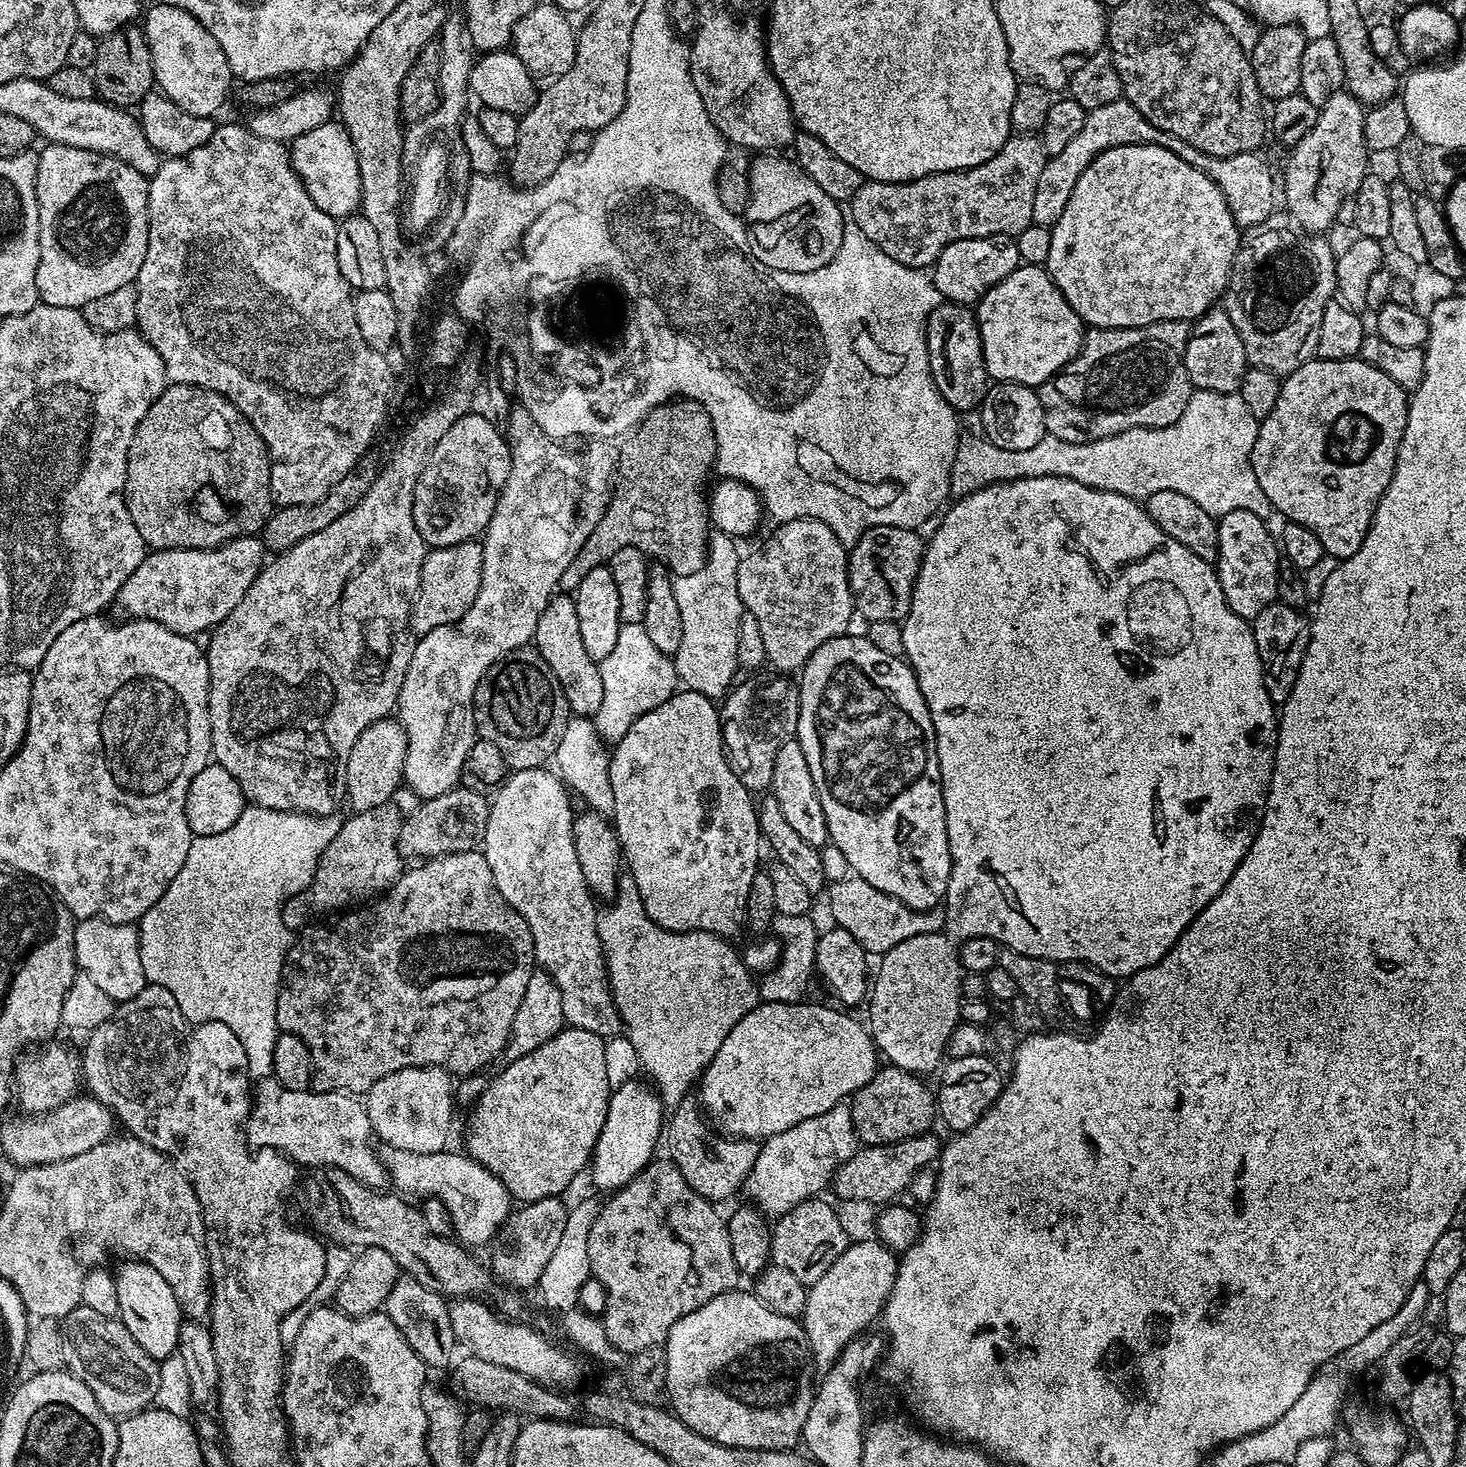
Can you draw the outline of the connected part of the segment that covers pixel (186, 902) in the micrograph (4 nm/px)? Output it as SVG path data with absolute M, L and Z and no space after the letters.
M255 806L245 807L243 814L230 826L230 830L222 830L222 834L210 834L209 836L197 836L190 846L190 854L186 854L186 862L182 862L182 870L174 874L174 882L158 898L150 910L138 922L140 933L140 953L142 954L142 970L145 981L149 985L157 988L170 990L182 1010L182 1014L192 1024L205 1024L206 1022L222 1022L238 1034L238 1042L242 1042L242 1047L246 1049L246 1062L248 1063L248 1075L253 1081L269 1079L272 1076L272 1063L274 1062L274 1042L280 1032L280 1027L276 1021L276 1003L280 993L280 975L284 972L284 962L288 958L288 950L294 943L293 929L286 927L282 922L280 911L284 909L284 904L292 896L297 896L302 890L308 888L308 883L312 881L312 869L322 858L326 846L338 834L342 820L339 815L331 816L308 816L304 812L275 812L269 808L257 808Z

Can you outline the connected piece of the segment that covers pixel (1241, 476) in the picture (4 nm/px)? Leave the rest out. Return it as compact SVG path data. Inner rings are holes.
M1196 390L1193 391L1190 402L1186 402L1186 410L1182 410L1182 418L1178 418L1178 422L1165 428L1131 428L1122 434L1114 434L1110 438L1094 442L1071 444L1062 442L1062 438L1046 434L1042 442L1037 442L1026 450L1002 450L1002 446L994 446L994 442L984 436L964 434L956 447L954 466L950 470L951 495L959 498L991 484L1022 478L1057 476L1074 478L1084 486L1117 492L1137 502L1147 501L1148 496L1158 494L1158 490L1178 490L1178 494L1186 494L1186 498L1198 502L1198 506L1206 510L1206 514L1217 518L1230 514L1232 510L1250 510L1250 514L1267 517L1273 511L1273 506L1266 494L1262 494L1262 486L1258 486L1258 478L1254 478L1252 469L1252 451L1259 429L1258 420L1237 393Z

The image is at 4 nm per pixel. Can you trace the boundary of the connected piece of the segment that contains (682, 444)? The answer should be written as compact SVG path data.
M673 398L666 404L657 404L652 408L645 416L644 423L621 444L624 445L618 448L618 463L614 469L616 477L608 509L598 526L594 526L590 538L586 538L582 550L578 550L570 566L566 566L560 579L561 589L575 590L578 582L582 582L590 570L605 567L611 556L624 546L637 547L648 558L663 564L673 577L702 570L710 535L704 483L708 475L713 475L716 463L716 429L712 416L697 400Z

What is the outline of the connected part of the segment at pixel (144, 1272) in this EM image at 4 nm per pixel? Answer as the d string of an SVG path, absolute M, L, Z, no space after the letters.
M126 1262L116 1274L116 1308L121 1324L130 1330L134 1342L146 1350L158 1362L175 1353L180 1346L180 1325L182 1313L178 1298L174 1298L174 1290L170 1290L170 1282L154 1270L154 1266L139 1262Z

